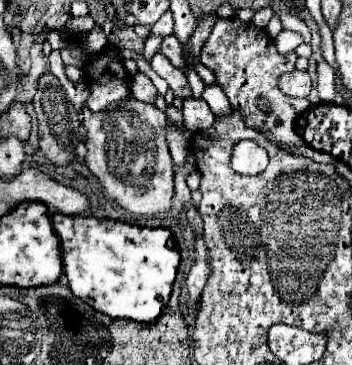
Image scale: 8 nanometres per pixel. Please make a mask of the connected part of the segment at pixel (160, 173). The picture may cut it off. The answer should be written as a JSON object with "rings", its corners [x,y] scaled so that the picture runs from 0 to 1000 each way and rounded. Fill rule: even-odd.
{"rings":[[[369,255],[369,266],[313,288],[313,304],[267,310],[233,293],[233,342],[244,353],[244,452],[284,490],[301,534],[386,589],[432,589],[483,573],[483,545],[494,534],[494,452],[466,375],[466,304],[443,288],[392,277]]]}

